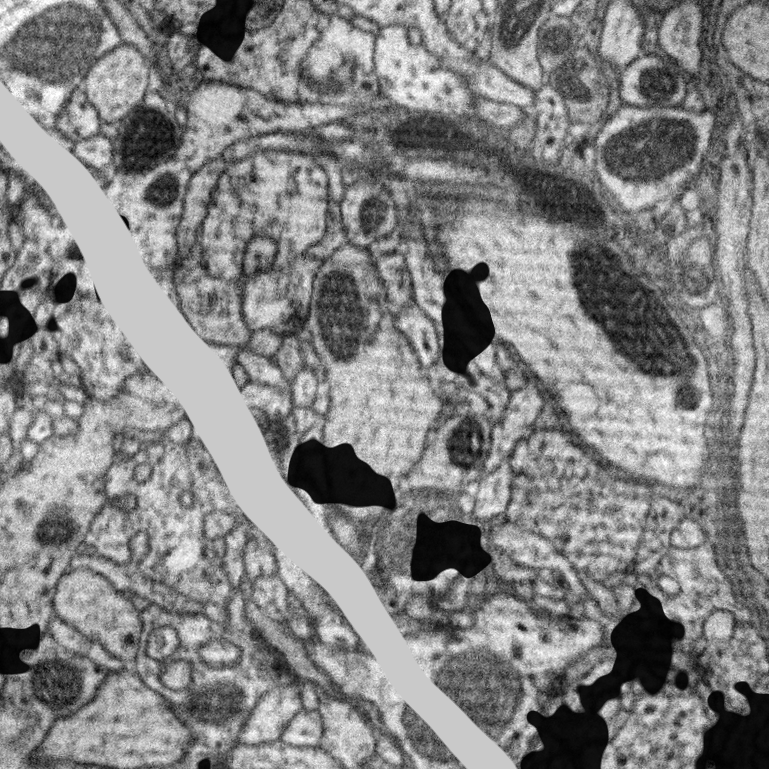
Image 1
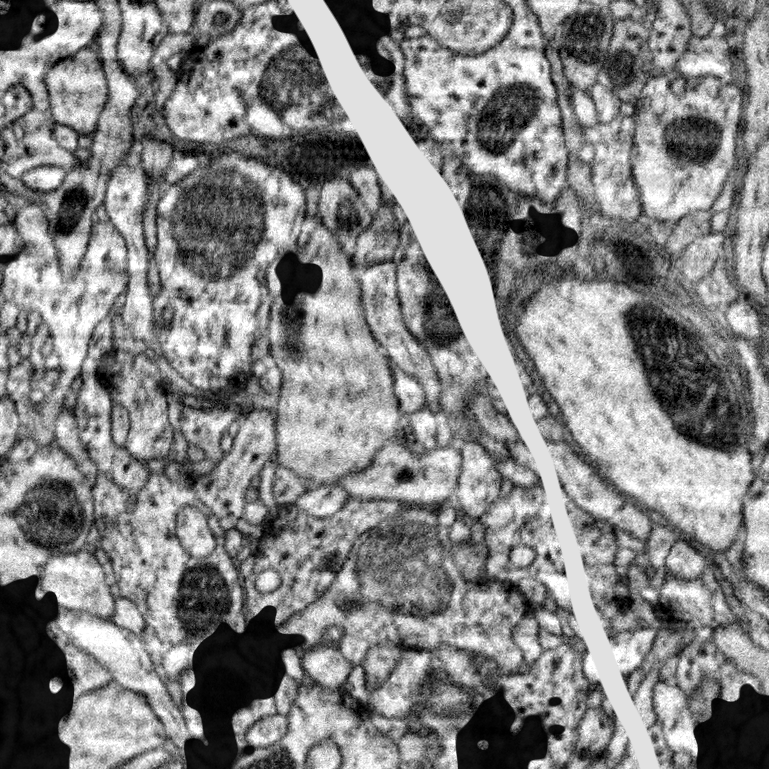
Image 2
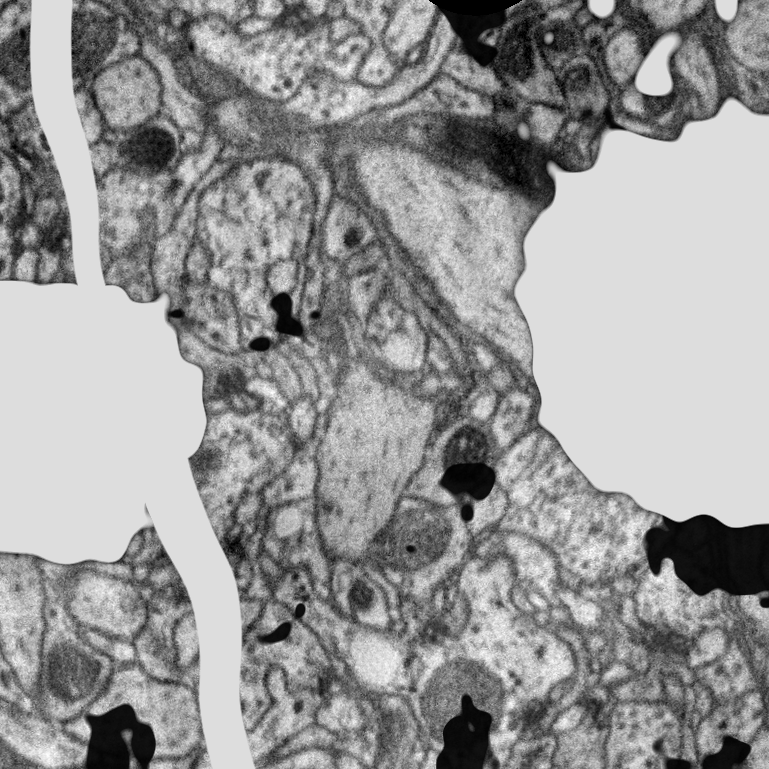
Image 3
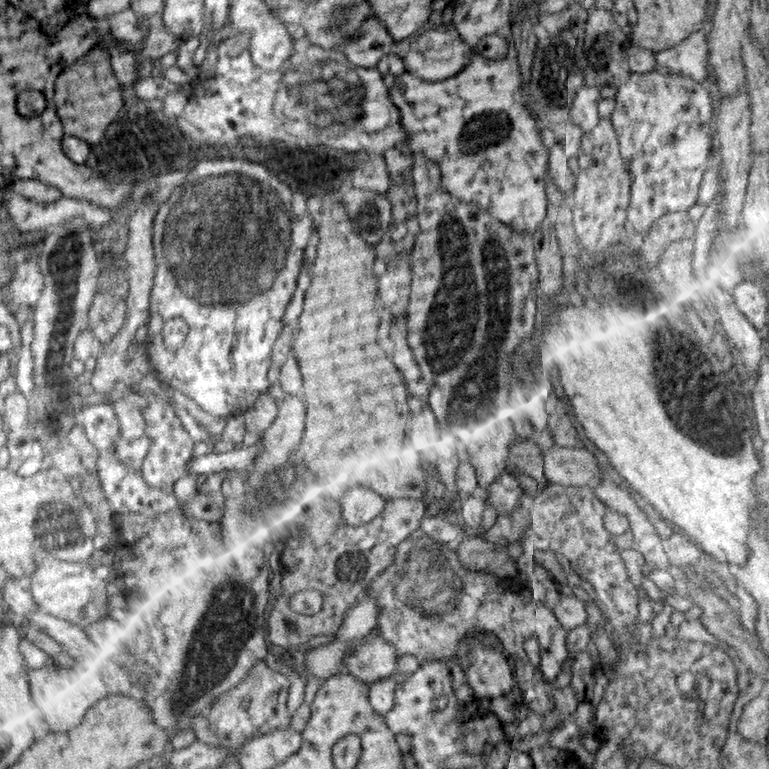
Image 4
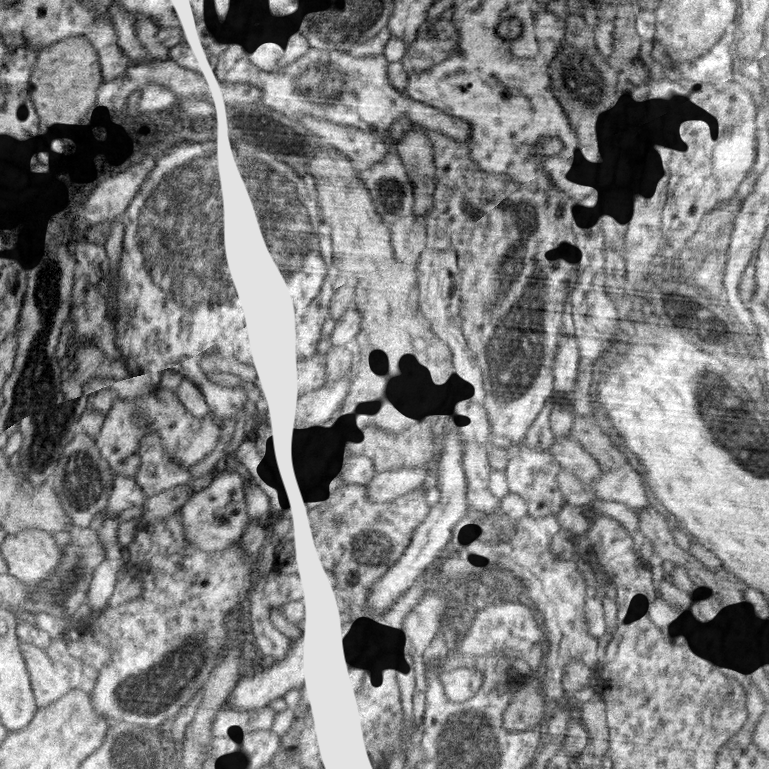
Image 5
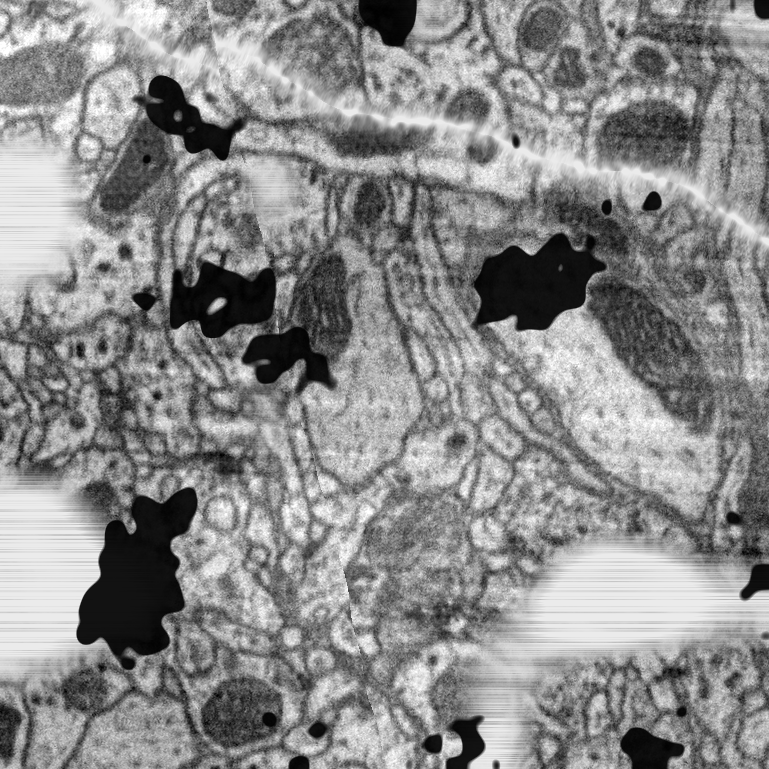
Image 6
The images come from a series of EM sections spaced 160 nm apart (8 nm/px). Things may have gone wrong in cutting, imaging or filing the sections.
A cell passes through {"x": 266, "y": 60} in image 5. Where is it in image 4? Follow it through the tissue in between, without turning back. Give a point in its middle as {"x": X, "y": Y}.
{"x": 271, "y": 43}

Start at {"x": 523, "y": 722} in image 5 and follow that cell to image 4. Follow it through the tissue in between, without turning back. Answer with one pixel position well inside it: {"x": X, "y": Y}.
{"x": 482, "y": 736}

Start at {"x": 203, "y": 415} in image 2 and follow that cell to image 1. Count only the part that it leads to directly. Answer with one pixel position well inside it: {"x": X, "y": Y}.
{"x": 39, "y": 518}

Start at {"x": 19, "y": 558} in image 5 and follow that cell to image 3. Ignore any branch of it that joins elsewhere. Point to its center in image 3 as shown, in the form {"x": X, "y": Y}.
{"x": 108, "y": 604}

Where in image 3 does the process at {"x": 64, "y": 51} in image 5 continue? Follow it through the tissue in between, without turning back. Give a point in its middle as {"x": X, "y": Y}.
{"x": 129, "y": 93}

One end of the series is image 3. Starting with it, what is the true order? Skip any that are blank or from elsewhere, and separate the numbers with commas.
3, 1, 6, 2, 4, 5

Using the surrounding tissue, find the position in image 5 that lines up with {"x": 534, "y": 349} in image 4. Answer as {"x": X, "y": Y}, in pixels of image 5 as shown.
{"x": 573, "y": 317}

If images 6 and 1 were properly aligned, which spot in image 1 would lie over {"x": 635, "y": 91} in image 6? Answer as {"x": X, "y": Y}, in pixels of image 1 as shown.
{"x": 657, "y": 104}

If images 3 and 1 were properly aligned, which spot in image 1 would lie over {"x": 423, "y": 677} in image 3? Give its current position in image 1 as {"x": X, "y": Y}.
{"x": 431, "y": 669}

